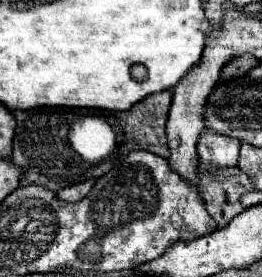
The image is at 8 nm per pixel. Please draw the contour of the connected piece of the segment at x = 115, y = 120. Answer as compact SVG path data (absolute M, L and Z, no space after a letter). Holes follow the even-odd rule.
M167 89L167 91L153 93L153 95L145 97L145 99L139 101L133 109L119 113L119 115L113 113L113 111L105 113L105 115L107 115L107 121L111 123L111 127L113 127L115 133L117 133L119 147L123 149L123 155L127 155L127 153L131 153L131 151L143 150L155 153L155 155L161 155L161 157L169 157L169 147L167 147L167 137L165 137L165 117L169 115L171 99L173 99L173 91ZM123 119L125 119L125 123L128 123L129 129L125 129Z

